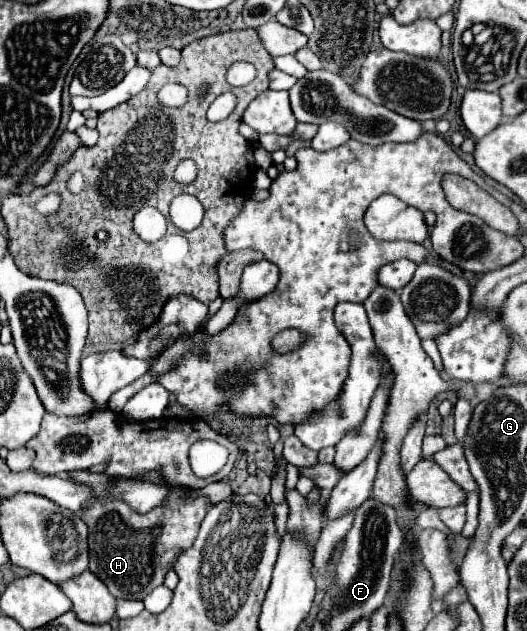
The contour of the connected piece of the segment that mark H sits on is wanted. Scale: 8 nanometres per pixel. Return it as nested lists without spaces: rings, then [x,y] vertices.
[[[82,470],[72,472],[70,480],[84,482],[92,490],[102,492],[92,494],[98,498],[90,498],[82,512],[82,520],[88,526],[88,546],[90,546],[88,570],[108,586],[114,598],[144,600],[154,588],[164,584],[164,576],[174,566],[178,554],[182,554],[182,550],[192,546],[200,522],[206,514],[206,502],[202,498],[182,502],[182,494],[186,492],[186,488],[172,488],[166,506],[156,508],[148,514],[136,514],[124,502],[106,498],[108,478],[104,474],[92,474]]]

